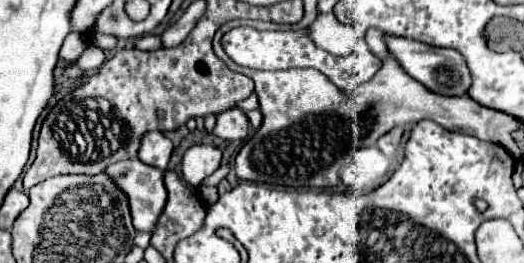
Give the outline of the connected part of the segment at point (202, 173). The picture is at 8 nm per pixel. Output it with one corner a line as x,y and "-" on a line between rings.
192,145
182,157
182,177
190,185
200,185
222,161
222,151
214,145

